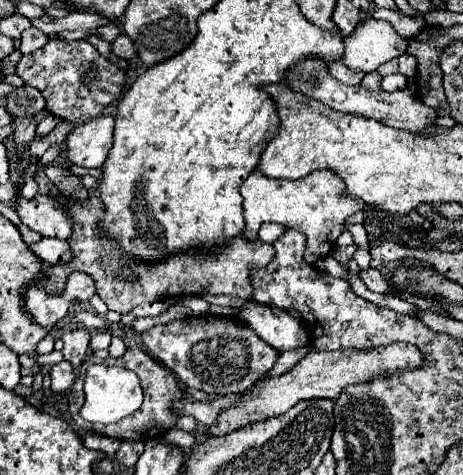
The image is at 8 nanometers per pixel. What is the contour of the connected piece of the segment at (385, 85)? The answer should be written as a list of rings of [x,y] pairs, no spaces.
[[[392,73],[382,79],[382,89],[384,91],[396,91],[396,89],[406,89],[408,79],[402,73]]]

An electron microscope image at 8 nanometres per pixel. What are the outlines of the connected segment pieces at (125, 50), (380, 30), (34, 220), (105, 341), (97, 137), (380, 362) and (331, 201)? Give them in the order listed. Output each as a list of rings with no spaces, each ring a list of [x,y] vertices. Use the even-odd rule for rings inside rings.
[[[122,35],[122,37],[116,37],[116,41],[112,43],[112,51],[122,57],[122,59],[132,59],[136,55],[136,47],[132,43],[132,39],[128,35]]]
[[[368,17],[344,39],[344,63],[362,73],[376,71],[382,63],[402,55],[406,41],[386,21]]]
[[[36,195],[32,201],[20,197],[18,203],[20,219],[42,237],[68,239],[72,235],[72,215],[66,205],[52,195]]]
[[[100,331],[91,337],[89,346],[92,350],[108,349],[110,347],[110,333],[108,331]]]
[[[100,115],[88,123],[78,125],[66,137],[66,155],[80,167],[102,167],[112,149],[114,117]]]
[[[392,343],[386,347],[362,349],[362,351],[354,349],[354,347],[338,349],[338,351],[312,349],[288,373],[284,373],[276,379],[270,379],[270,381],[254,383],[248,389],[244,403],[238,407],[232,407],[228,411],[222,411],[218,415],[218,425],[214,429],[208,429],[208,433],[220,437],[220,435],[226,435],[238,427],[254,423],[258,419],[282,415],[284,411],[288,411],[292,405],[296,405],[302,399],[318,399],[318,397],[338,399],[342,389],[348,385],[370,383],[370,381],[380,379],[384,375],[392,375],[392,373],[400,373],[400,371],[412,371],[412,369],[422,367],[422,365],[424,365],[422,351],[416,349],[414,345],[408,345],[408,343]]]
[[[318,169],[302,179],[272,179],[254,171],[246,183],[240,187],[244,197],[244,237],[258,239],[258,229],[262,223],[280,223],[286,229],[296,229],[306,235],[306,253],[308,263],[316,263],[334,249],[336,237],[344,231],[346,217],[364,209],[364,203],[356,197],[344,195],[344,179],[336,171]]]

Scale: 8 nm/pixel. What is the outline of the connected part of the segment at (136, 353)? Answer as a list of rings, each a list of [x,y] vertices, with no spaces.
[[[128,347],[126,353],[122,357],[118,357],[118,359],[112,359],[112,363],[128,367],[130,371],[134,371],[140,377],[140,385],[144,389],[144,403],[142,403],[142,407],[136,413],[124,417],[120,423],[114,423],[114,425],[98,425],[98,423],[88,423],[88,421],[80,419],[80,407],[84,403],[84,389],[82,389],[84,387],[82,385],[84,383],[84,371],[88,369],[90,363],[102,363],[102,361],[98,357],[90,357],[88,361],[84,361],[82,367],[78,369],[78,377],[76,377],[76,381],[74,381],[72,389],[70,389],[70,395],[68,395],[68,407],[70,407],[70,413],[72,413],[74,421],[78,423],[78,427],[82,427],[86,431],[92,431],[92,433],[104,433],[104,435],[120,439],[120,441],[124,441],[124,439],[126,441],[146,441],[146,439],[152,439],[152,437],[160,437],[162,433],[166,433],[166,431],[170,431],[170,429],[176,427],[176,423],[178,423],[178,419],[182,415],[174,413],[172,403],[178,401],[178,399],[182,399],[184,391],[180,389],[176,377],[168,369],[164,369],[156,359],[152,359],[150,355],[146,355],[140,347]]]

